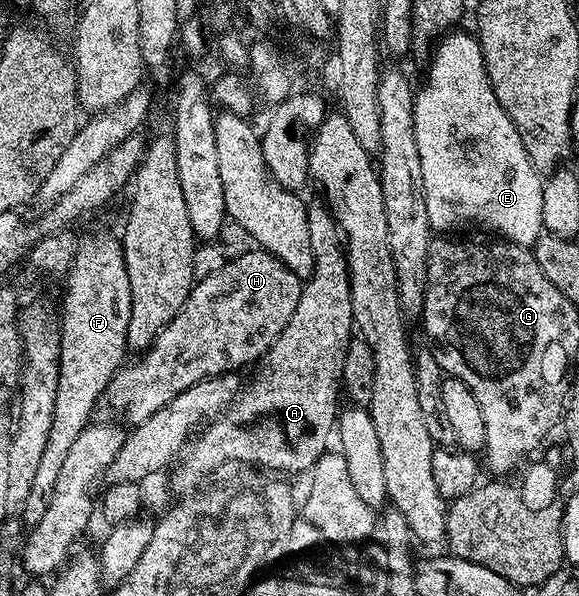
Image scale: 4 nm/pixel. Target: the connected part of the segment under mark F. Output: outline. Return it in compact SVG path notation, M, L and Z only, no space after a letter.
M101 231L98 235L89 235L86 239L82 238L77 244L77 252L73 258L73 264L69 267L69 274L64 276L63 283L65 283L65 312L60 312L59 326L61 329L61 352L57 360L59 361L59 381L55 389L55 413L51 421L51 429L47 433L47 445L43 449L43 457L39 457L39 465L35 472L35 481L31 481L31 493L27 493L27 501L23 505L23 513L21 514L22 524L26 528L31 528L43 518L43 512L47 509L47 505L51 505L51 497L55 494L55 481L59 477L59 472L63 465L63 461L67 458L67 449L71 449L71 444L75 442L75 437L79 437L79 433L83 433L83 429L89 426L91 420L94 418L93 410L97 407L97 402L102 402L103 396L109 383L121 370L123 364L126 362L127 348L129 342L127 341L127 325L131 321L131 277L127 277L127 265L125 264L125 254L121 248L120 238L116 234L108 235L107 232Z

